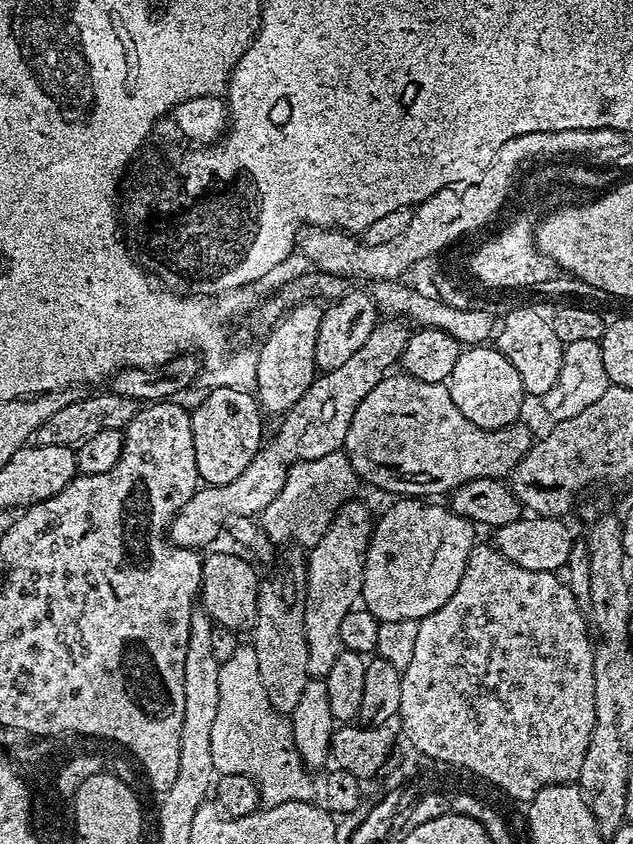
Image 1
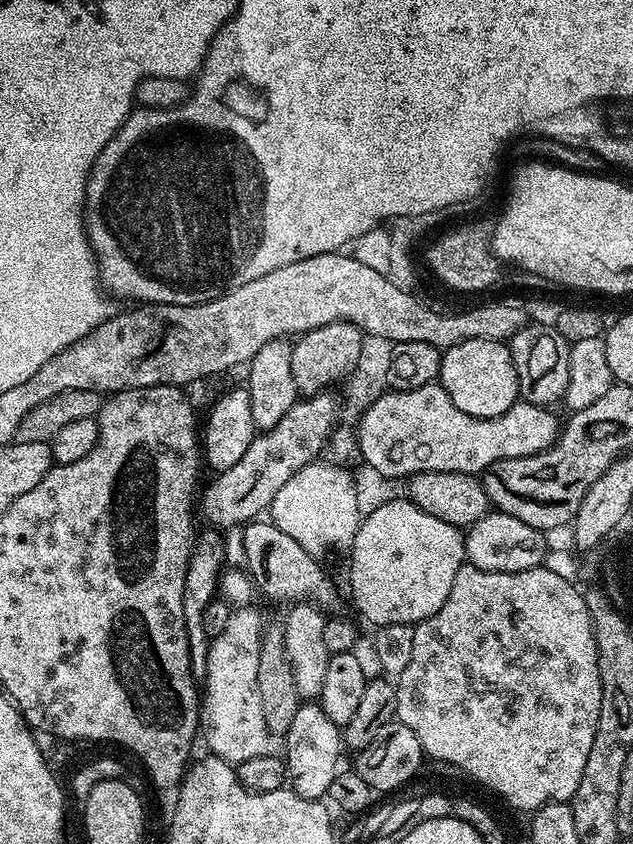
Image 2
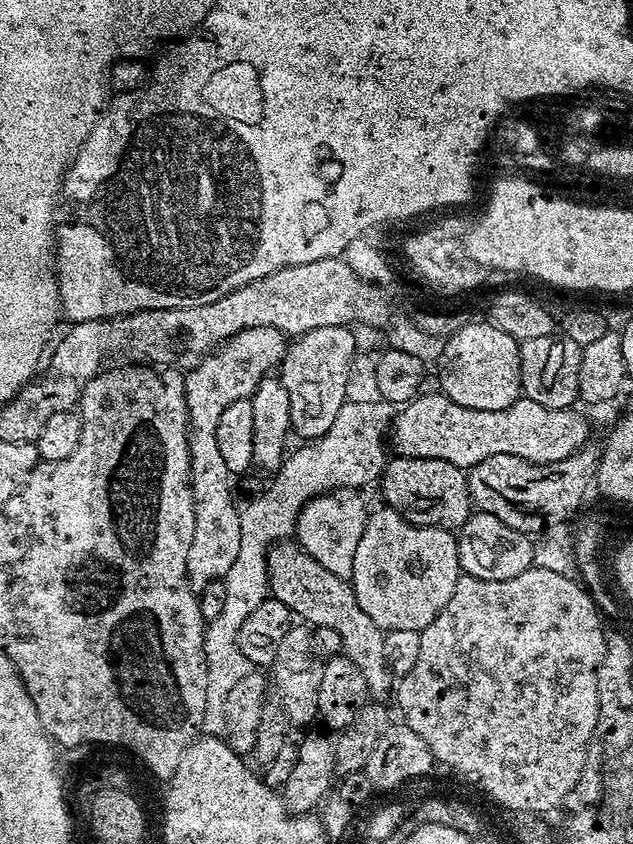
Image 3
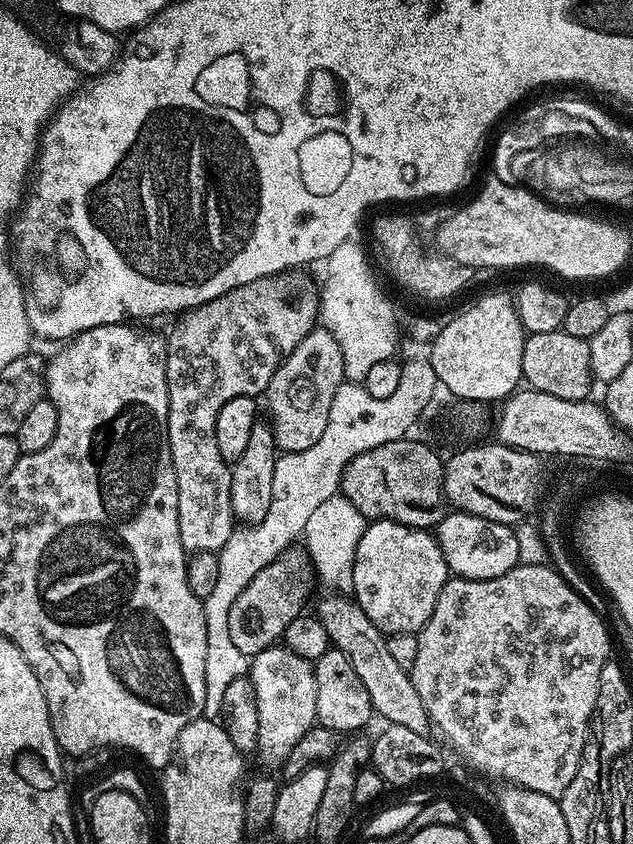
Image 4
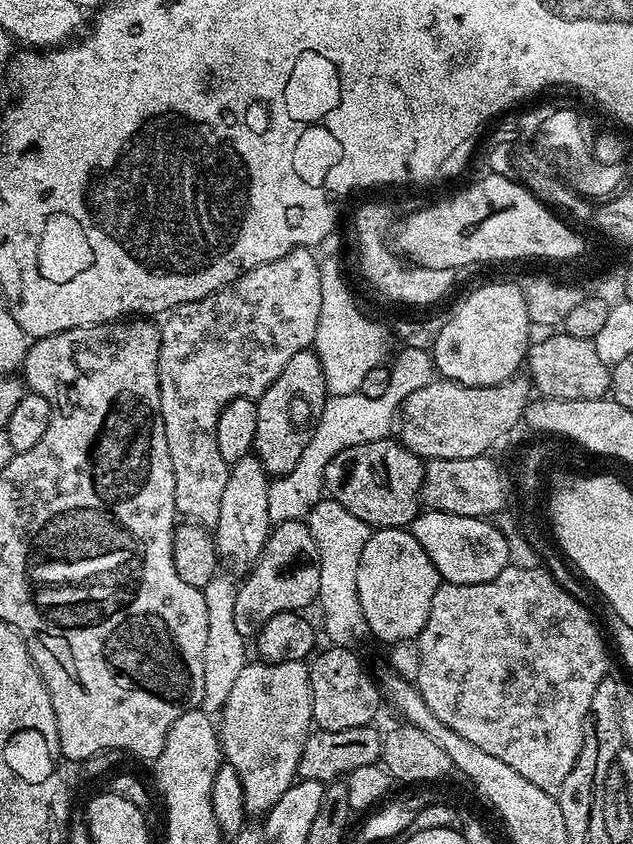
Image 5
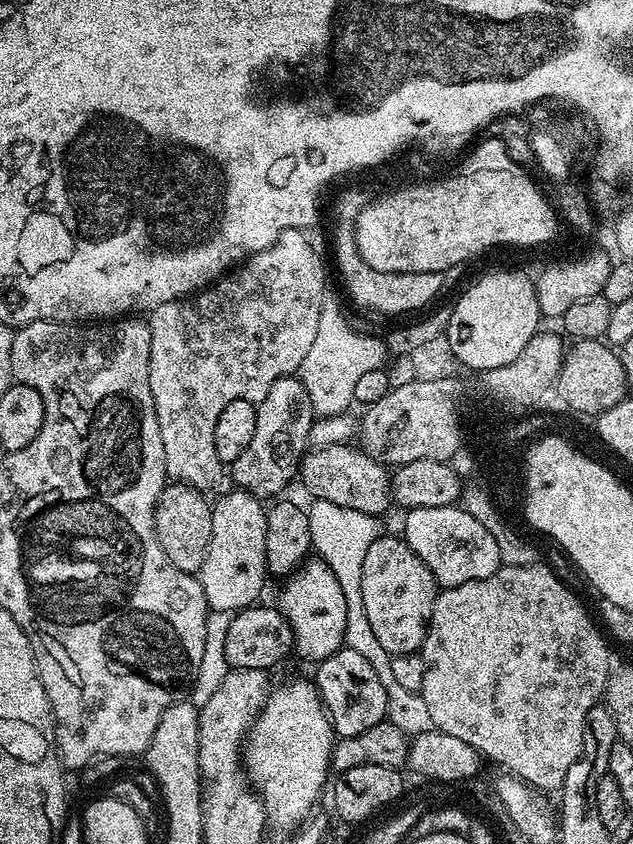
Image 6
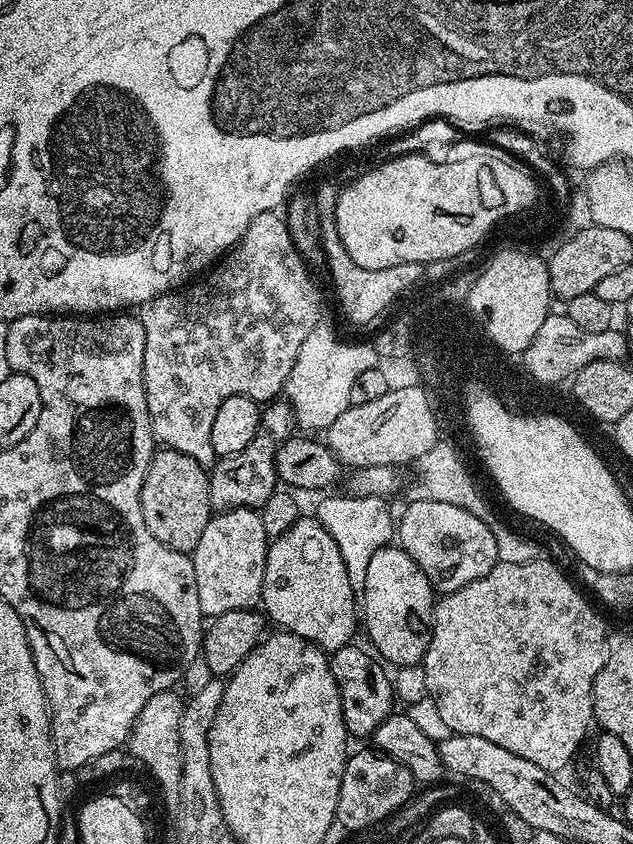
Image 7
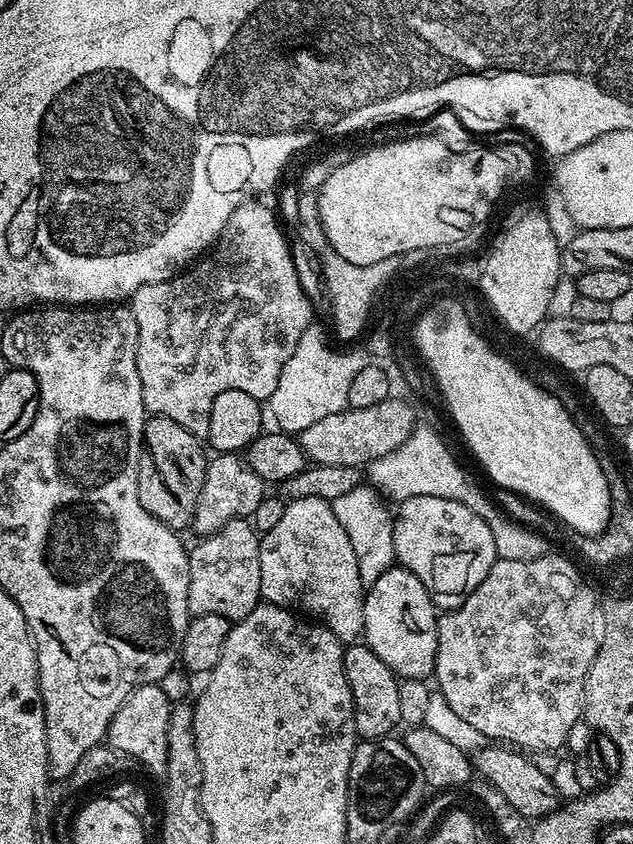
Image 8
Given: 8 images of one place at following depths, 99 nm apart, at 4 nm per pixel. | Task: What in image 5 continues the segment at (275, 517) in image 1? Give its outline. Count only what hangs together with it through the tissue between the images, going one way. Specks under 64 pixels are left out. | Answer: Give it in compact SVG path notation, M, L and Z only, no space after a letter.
M322 498L312 507L312 511L308 513L306 517L306 523L310 530L310 534L313 535L314 542L317 543L317 554L320 559L320 592L318 597L318 604L324 607L324 628L322 624L322 632L328 635L327 643L332 646L352 646L355 645L355 640L369 639L370 633L368 630L368 623L366 618L362 614L362 602L358 602L358 562L362 562L362 550L366 550L366 542L370 535L370 529L366 522L362 522L362 518L354 518L354 514L350 514L350 510L346 510L346 506L342 506L338 501L331 498Z

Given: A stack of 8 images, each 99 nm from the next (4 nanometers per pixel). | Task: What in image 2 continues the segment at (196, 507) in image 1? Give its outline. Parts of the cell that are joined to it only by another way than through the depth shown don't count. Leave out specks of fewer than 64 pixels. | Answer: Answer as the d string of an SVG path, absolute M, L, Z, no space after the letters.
M325 390L323 392L315 392L312 396L304 396L297 399L294 406L290 406L290 410L286 410L286 414L278 422L278 426L261 431L250 442L250 446L246 449L246 454L242 454L242 458L238 458L238 462L234 462L234 466L230 466L230 470L225 472L217 472L211 478L208 489L203 492L198 500L198 512L209 520L211 527L216 530L225 530L224 528L232 528L243 526L259 517L261 514L267 513L272 506L274 494L278 494L278 490L282 490L282 486L286 486L286 482L290 482L290 478L294 478L294 474L298 474L298 470L302 470L305 466L313 463L317 459L316 456L329 443L330 437L337 427L336 419L342 411L342 400L339 395L335 396L335 391Z

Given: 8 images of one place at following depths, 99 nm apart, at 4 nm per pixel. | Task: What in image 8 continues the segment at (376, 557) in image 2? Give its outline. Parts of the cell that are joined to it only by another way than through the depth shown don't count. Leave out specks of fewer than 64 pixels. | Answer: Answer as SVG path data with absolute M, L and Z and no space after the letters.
M393 566L367 585L362 640L400 680L428 680L436 670L437 619L438 609L426 586L410 570Z

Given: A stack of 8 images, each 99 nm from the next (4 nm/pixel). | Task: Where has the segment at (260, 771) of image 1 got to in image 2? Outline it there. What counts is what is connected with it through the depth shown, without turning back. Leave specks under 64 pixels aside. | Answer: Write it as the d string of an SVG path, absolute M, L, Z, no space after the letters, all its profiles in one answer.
M256 606L237 608L229 611L226 630L222 630L222 634L211 637L208 646L207 673L202 678L199 731L202 733L202 740L204 736L205 742L208 743L207 751L233 766L246 762L246 758L262 758L273 755L277 751L277 737L266 726L266 718L262 714L262 702L258 698L258 654L260 638L264 634L265 627L266 620L260 617Z

